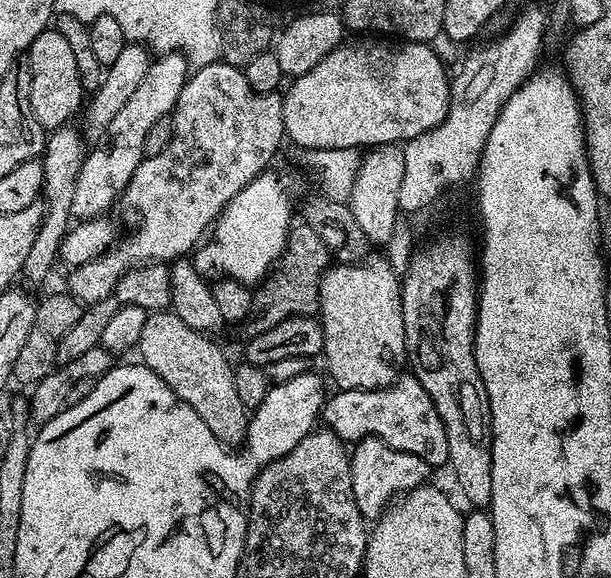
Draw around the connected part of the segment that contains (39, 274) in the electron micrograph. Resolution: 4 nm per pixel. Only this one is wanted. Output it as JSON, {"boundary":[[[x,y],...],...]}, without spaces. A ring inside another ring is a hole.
{"boundary":[[[67,125],[61,126],[59,130],[51,131],[44,144],[42,155],[44,163],[44,192],[42,195],[44,219],[38,230],[38,236],[34,238],[30,253],[26,255],[22,271],[23,277],[28,277],[32,282],[42,281],[51,272],[52,265],[57,264],[60,245],[68,234],[70,223],[73,221],[74,188],[78,184],[78,174],[84,163],[86,145],[84,146],[85,139],[82,137],[81,131],[72,129],[71,125]]]}

